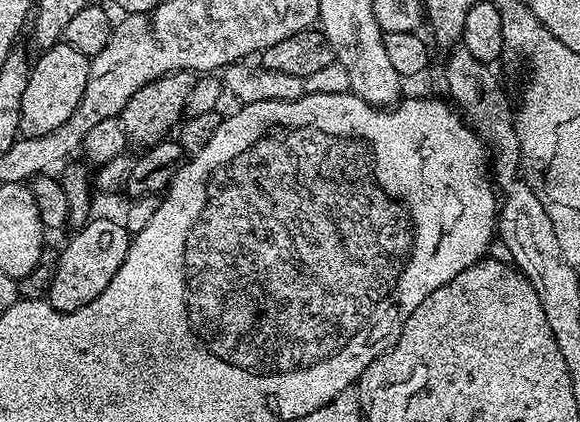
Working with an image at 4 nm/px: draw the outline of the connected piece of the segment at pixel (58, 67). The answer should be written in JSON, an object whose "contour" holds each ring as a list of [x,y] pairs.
{"contour":[[[58,43],[44,50],[40,56],[38,61],[32,62],[27,91],[23,91],[20,132],[27,137],[47,135],[55,131],[55,127],[63,127],[63,123],[71,119],[71,111],[79,107],[79,99],[83,99],[83,87],[87,87],[90,58],[75,51],[75,47]]]}

